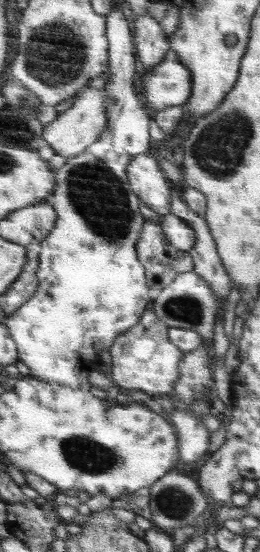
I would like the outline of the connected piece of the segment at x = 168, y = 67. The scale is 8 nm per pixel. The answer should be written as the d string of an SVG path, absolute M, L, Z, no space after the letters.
M170 49L161 63L141 72L139 85L145 107L158 112L189 101L193 76L190 68Z

